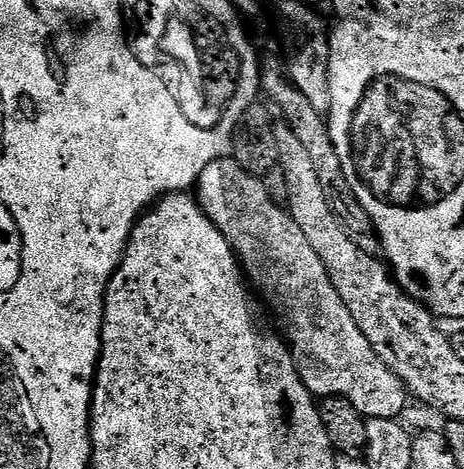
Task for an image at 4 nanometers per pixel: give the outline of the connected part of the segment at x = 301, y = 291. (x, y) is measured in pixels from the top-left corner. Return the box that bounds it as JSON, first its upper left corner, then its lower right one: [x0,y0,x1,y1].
[197,155,409,420]

